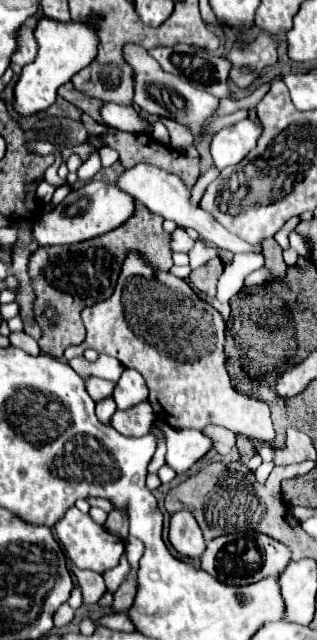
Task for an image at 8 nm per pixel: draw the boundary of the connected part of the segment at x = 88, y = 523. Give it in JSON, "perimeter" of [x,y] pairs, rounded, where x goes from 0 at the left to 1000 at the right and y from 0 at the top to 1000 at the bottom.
{"perimeter":[[[243,792],[218,795],[218,802],[174,820],[174,836],[180,836],[186,848],[199,852],[211,870],[249,889],[281,889],[281,892],[325,898],[331,892],[369,886],[375,873],[388,867],[382,842],[369,836],[350,836],[344,830],[331,830],[331,823],[306,820],[274,802],[256,802]]]}

